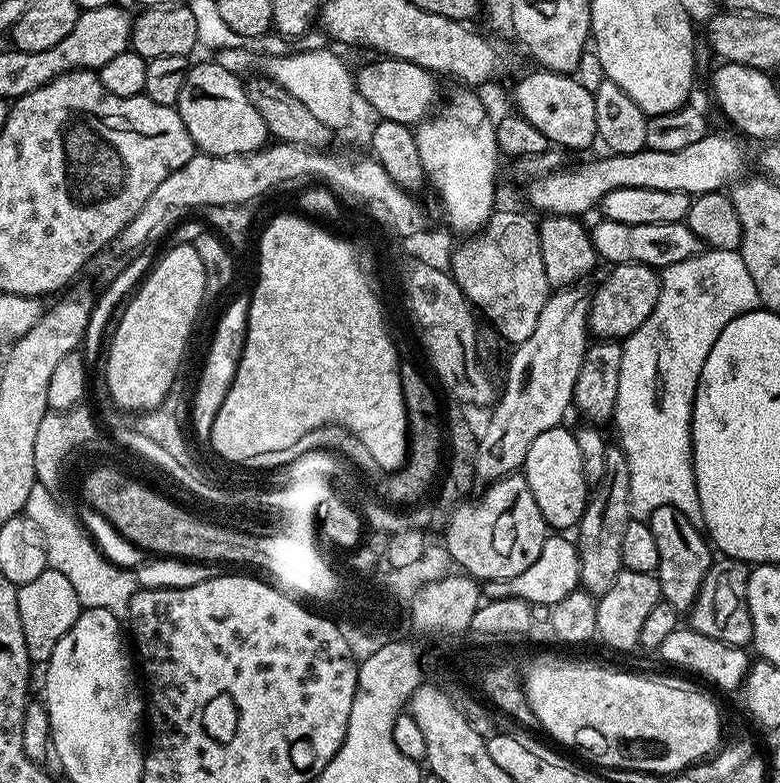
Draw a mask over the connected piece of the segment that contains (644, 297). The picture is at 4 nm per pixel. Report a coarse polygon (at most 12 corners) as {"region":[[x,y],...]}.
{"region":[[617,264],[591,293],[588,330],[627,340],[654,310],[660,272]]}

